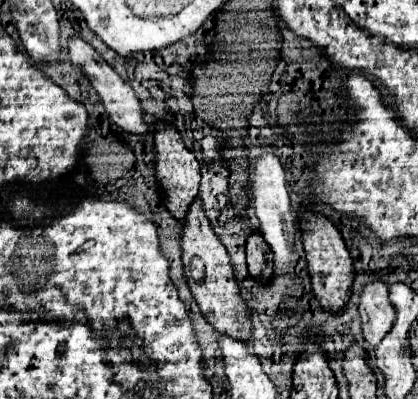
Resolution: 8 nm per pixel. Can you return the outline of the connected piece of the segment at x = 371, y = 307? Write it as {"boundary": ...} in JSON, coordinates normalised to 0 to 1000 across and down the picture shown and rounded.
{"boundary":[[[883,707],[859,742],[868,842],[888,867],[902,867],[916,852],[945,802],[945,777],[926,742],[931,712],[921,707]]]}

